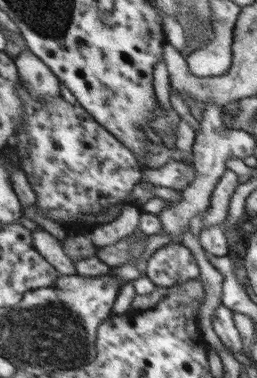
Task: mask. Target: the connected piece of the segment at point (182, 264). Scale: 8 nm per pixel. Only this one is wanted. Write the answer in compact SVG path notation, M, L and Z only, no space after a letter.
M173 241L147 260L146 276L156 287L172 287L201 276L200 264L188 246Z

